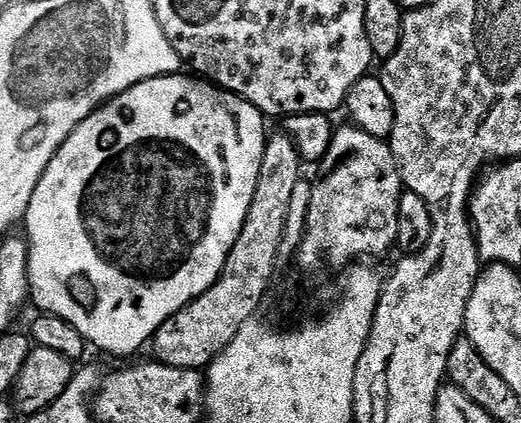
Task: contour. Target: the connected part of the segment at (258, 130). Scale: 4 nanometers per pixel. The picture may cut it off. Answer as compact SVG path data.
M184 73L159 75L126 89L115 99L108 100L104 106L96 108L73 129L68 140L60 146L46 173L42 173L38 189L34 189L34 197L30 197L26 216L26 238L31 306L36 306L37 312L70 321L70 325L74 325L74 329L82 333L85 344L92 346L93 343L98 350L105 351L108 355L134 354L147 339L149 342L155 336L156 330L167 319L171 319L184 306L194 302L202 293L206 293L206 289L215 285L220 274L224 272L228 254L234 249L234 243L242 233L242 225L254 201L254 191L258 189L266 142L266 117L242 96L233 95L203 78L191 78L187 79Z

